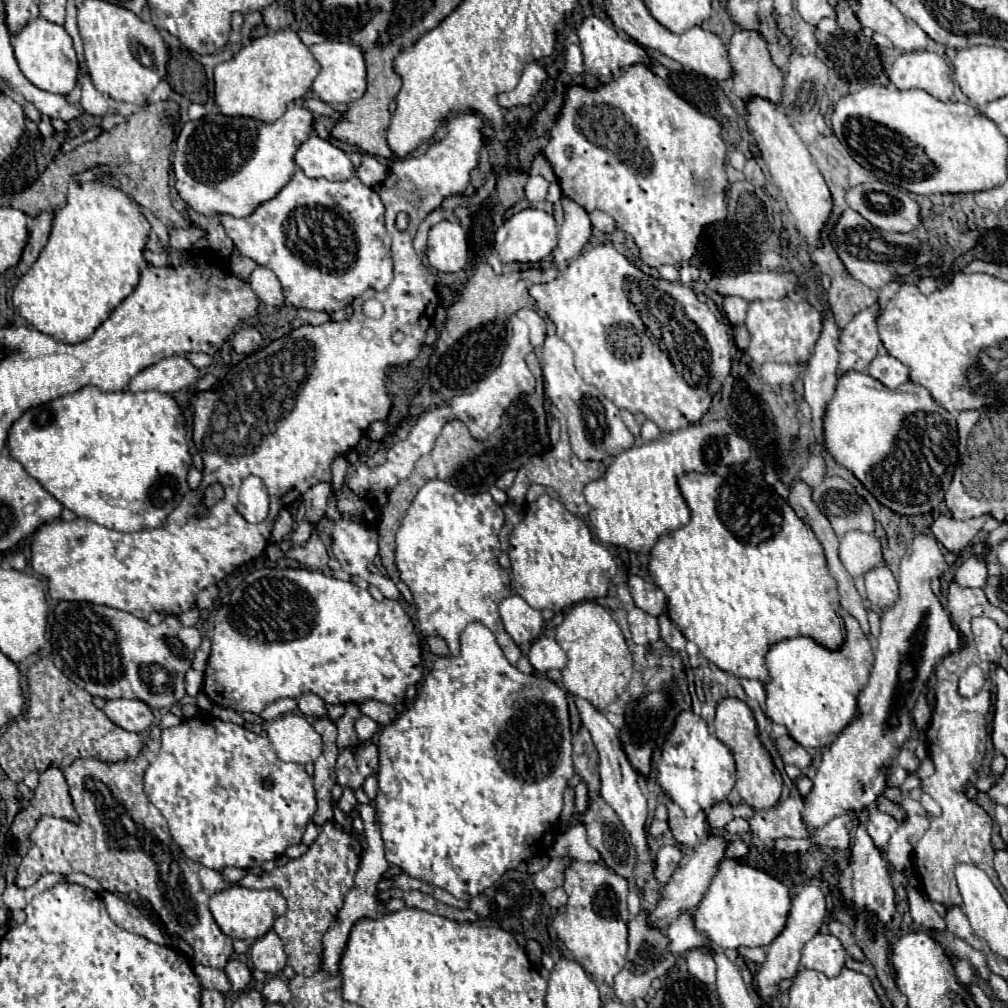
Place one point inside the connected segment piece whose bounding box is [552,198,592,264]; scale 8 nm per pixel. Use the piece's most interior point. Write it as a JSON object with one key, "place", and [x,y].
{"place":[574,233]}

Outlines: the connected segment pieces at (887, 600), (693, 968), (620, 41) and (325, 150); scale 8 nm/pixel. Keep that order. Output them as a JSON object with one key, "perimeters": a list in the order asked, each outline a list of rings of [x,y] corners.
{"perimeters":[[[[880,566],[864,576],[866,596],[876,608],[890,608],[898,600],[898,582],[890,568]]],[[[694,948],[694,952],[686,952],[686,962],[688,962],[688,972],[694,974],[700,982],[704,984],[716,982],[716,964],[708,950]]],[[[588,16],[582,20],[582,24],[578,28],[578,38],[580,38],[582,56],[584,56],[584,66],[592,76],[598,76],[598,78],[600,76],[618,76],[620,70],[624,72],[626,68],[630,68],[634,64],[650,62],[650,56],[646,54],[646,50],[640,44],[636,44],[634,40],[620,38],[618,32],[614,30],[614,26],[598,16]]],[[[314,132],[296,152],[296,166],[310,178],[348,180],[354,174],[350,158],[330,142],[318,138]]]]}

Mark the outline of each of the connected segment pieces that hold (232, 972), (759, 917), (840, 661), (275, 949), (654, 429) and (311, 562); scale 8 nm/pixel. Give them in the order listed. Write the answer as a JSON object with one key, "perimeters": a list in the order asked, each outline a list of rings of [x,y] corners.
{"perimeters":[[[[230,960],[230,962],[226,964],[224,972],[226,972],[226,976],[228,976],[228,980],[230,980],[234,992],[246,990],[246,986],[248,986],[250,980],[252,980],[252,974],[250,974],[248,966],[242,964],[240,960]]],[[[722,860],[712,884],[694,910],[694,926],[714,946],[734,950],[740,946],[768,946],[784,928],[790,910],[790,892],[776,878],[760,872],[740,860]]],[[[844,612],[844,626],[846,626],[846,640],[836,650],[828,650],[826,646],[814,642],[808,636],[798,636],[774,644],[766,654],[766,668],[770,672],[770,680],[768,684],[764,684],[766,688],[764,714],[774,724],[786,726],[788,734],[804,748],[824,748],[838,738],[844,726],[856,716],[856,698],[868,682],[868,674],[874,662],[870,642],[864,636],[860,624],[848,612]]],[[[270,930],[262,938],[258,938],[250,948],[250,960],[254,968],[266,974],[282,972],[282,968],[286,966],[286,954],[280,936],[274,930]]],[[[646,418],[646,422],[640,426],[640,434],[642,434],[644,440],[654,440],[654,438],[660,436],[660,430],[658,430],[658,426],[652,420]]],[[[316,534],[310,536],[308,544],[306,546],[300,546],[300,548],[292,548],[290,552],[286,552],[288,558],[294,558],[306,566],[312,566],[312,568],[318,568],[318,570],[324,570],[328,566],[328,552],[324,548],[324,544],[320,542],[320,538]]]]}

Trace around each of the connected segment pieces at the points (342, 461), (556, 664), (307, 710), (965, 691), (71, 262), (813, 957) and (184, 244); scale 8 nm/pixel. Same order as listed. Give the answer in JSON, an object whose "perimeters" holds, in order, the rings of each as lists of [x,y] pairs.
{"perimeters":[[[[346,456],[334,458],[334,464],[330,468],[332,468],[332,488],[340,488],[344,484],[344,476],[346,476],[346,470],[348,470]]],[[[538,638],[532,642],[528,660],[536,672],[546,674],[548,670],[562,670],[566,666],[566,654],[554,638]]],[[[314,694],[300,696],[298,698],[298,708],[306,718],[324,718],[326,716],[326,704]]],[[[970,666],[962,676],[960,676],[960,682],[958,682],[958,694],[964,696],[964,698],[970,698],[974,694],[978,694],[984,686],[984,674],[978,666]]],[[[100,164],[70,178],[64,192],[66,204],[54,212],[48,242],[38,260],[20,278],[12,294],[14,308],[20,312],[22,318],[26,318],[36,330],[66,344],[78,344],[86,340],[108,318],[108,314],[136,288],[140,280],[140,266],[146,264],[144,248],[148,242],[150,224],[130,194],[102,180],[108,176],[110,170]]],[[[816,934],[812,940],[804,944],[800,964],[804,968],[818,970],[828,978],[832,978],[840,974],[840,970],[844,968],[844,960],[846,960],[846,950],[836,936]]],[[[194,226],[190,230],[172,230],[170,232],[170,246],[190,250],[190,246],[202,236],[204,236],[204,232],[200,228],[194,228]]]]}

